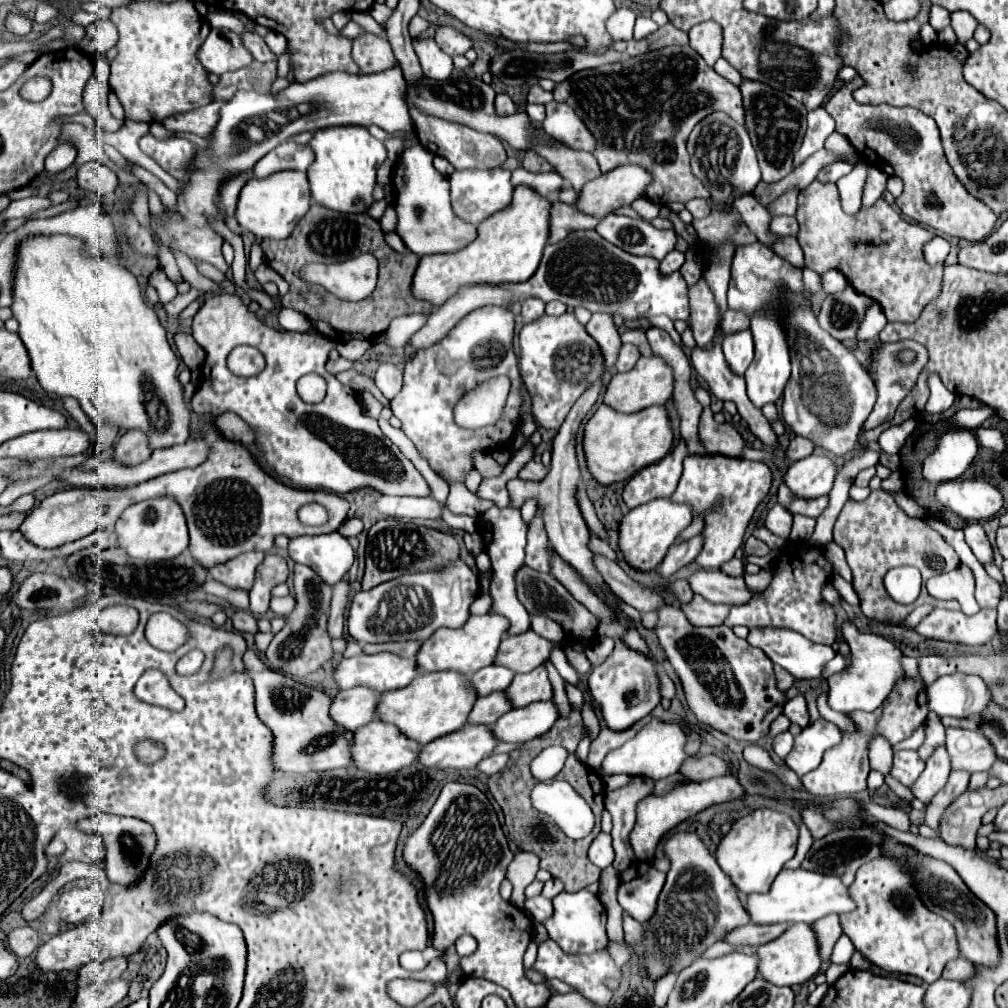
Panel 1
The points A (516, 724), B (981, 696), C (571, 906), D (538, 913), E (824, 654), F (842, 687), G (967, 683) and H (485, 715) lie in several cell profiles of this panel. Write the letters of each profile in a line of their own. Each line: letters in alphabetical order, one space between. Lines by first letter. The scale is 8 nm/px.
A
B G
C
D
E
F
H

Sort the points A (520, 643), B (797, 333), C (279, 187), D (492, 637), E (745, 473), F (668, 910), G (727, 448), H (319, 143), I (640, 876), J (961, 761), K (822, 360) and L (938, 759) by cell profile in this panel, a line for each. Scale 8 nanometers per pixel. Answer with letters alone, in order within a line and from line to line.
A
B K
C
D
E
F
G
H
I
J
L

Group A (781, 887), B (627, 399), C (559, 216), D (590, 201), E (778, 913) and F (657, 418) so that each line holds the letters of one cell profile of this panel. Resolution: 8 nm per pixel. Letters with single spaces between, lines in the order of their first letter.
A E
B
C
D
F

